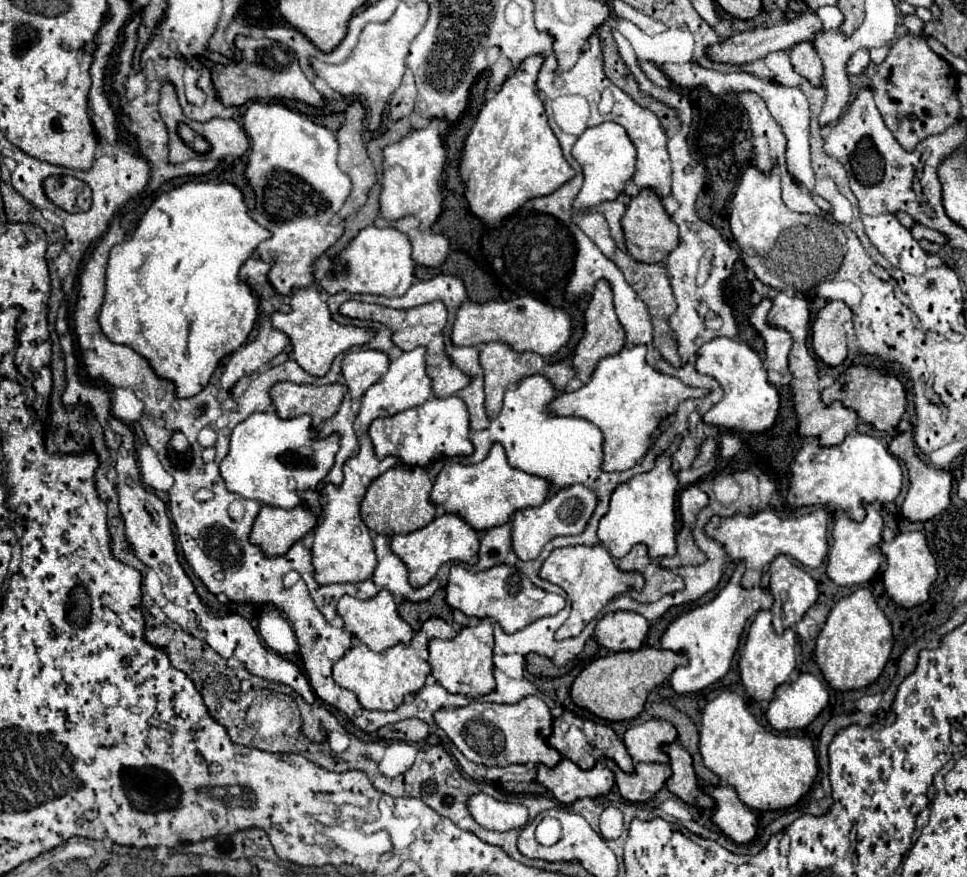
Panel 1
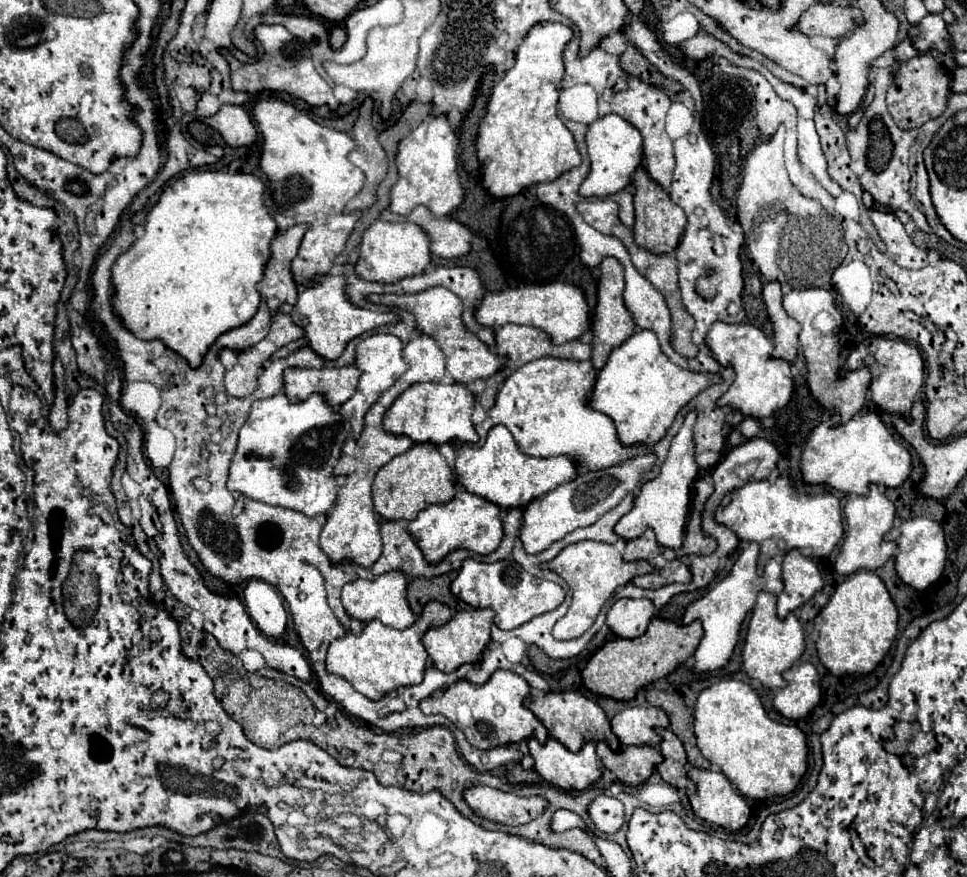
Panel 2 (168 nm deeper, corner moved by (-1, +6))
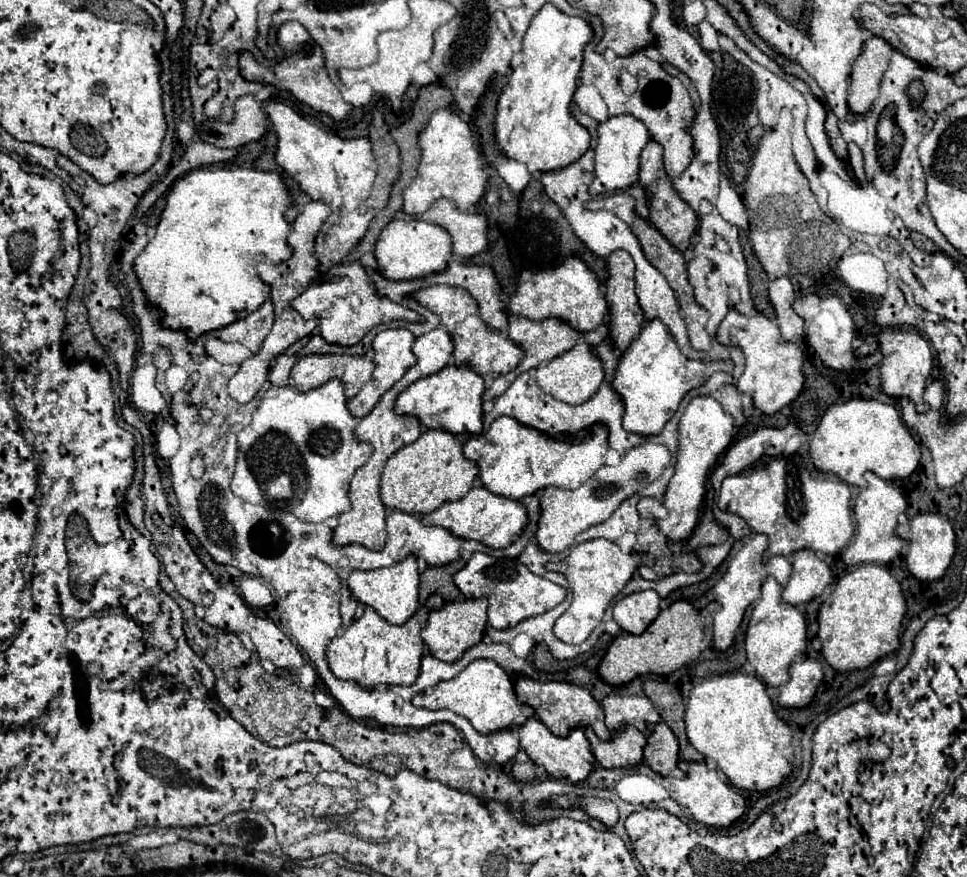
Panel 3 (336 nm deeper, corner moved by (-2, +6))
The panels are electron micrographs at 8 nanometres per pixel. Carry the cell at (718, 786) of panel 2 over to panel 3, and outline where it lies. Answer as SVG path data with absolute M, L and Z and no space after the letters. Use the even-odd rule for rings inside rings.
M685 763L679 765L685 771L683 779L669 779L671 797L689 809L695 821L709 825L709 827L727 827L735 823L745 811L745 799L719 775L717 769L709 769L705 763Z

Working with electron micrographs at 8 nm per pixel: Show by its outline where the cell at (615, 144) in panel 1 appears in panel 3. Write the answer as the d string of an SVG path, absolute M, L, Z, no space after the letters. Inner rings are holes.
M615 115L599 123L599 139L595 147L595 179L589 185L591 195L604 195L619 189L627 189L637 181L639 155L649 141L647 127L633 115Z

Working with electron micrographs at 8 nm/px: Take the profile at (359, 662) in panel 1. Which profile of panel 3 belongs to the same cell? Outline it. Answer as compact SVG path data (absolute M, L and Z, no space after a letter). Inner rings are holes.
M433 595L403 625L389 625L371 607L365 607L363 617L353 621L351 627L343 635L335 637L327 645L329 669L333 671L335 677L355 681L363 689L373 689L381 683L385 683L385 685L413 685L419 677L419 665L421 665L421 657L423 657L423 639L419 637L419 633L425 627L429 613L439 607L441 607L441 601L437 595Z

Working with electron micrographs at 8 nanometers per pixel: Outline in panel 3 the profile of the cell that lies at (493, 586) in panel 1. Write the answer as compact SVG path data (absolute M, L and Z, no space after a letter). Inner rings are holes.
M475 553L469 559L469 563L455 575L455 585L469 599L491 597L491 625L495 629L511 629L523 619L541 615L559 605L567 595L561 585L533 575L517 559L495 559L485 553Z

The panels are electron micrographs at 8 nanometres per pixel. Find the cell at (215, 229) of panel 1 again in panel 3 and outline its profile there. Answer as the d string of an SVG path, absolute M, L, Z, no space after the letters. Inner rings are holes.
M197 167L177 179L167 195L155 237L133 261L147 305L163 309L163 327L183 329L187 337L195 341L199 335L227 327L259 309L269 297L269 287L259 279L255 265L259 261L283 263L291 257L291 249L287 245L291 225L283 219L283 213L289 207L289 191L279 173L273 171Z

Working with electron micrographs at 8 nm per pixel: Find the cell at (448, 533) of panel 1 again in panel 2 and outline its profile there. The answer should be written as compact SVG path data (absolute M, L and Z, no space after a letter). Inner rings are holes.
M462 491L448 503L436 503L420 511L418 517L408 523L408 533L414 537L430 563L444 559L454 549L470 549L480 555L488 555L498 549L504 535L500 513L502 509L496 503L490 503L480 495Z

